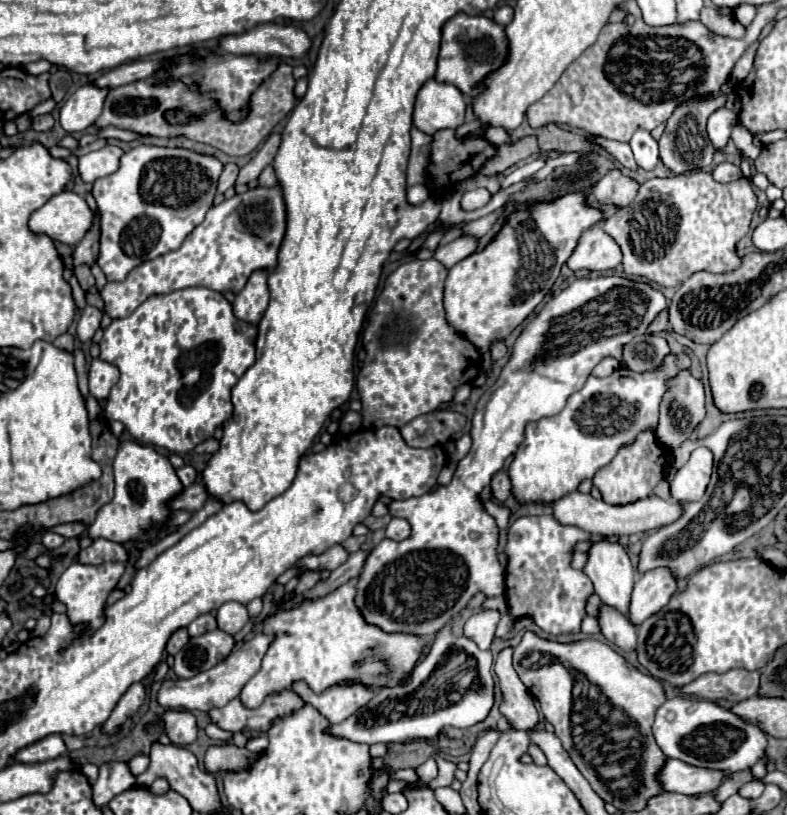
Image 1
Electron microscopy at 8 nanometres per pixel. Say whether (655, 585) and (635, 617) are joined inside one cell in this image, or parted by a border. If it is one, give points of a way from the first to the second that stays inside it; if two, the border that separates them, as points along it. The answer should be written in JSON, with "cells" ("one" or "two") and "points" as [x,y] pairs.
{"cells":"one","points":[[642,601]]}

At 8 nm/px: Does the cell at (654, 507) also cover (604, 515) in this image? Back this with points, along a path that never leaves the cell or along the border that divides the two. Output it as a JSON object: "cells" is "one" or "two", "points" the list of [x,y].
{"cells":"one","points":[[629,515]]}

